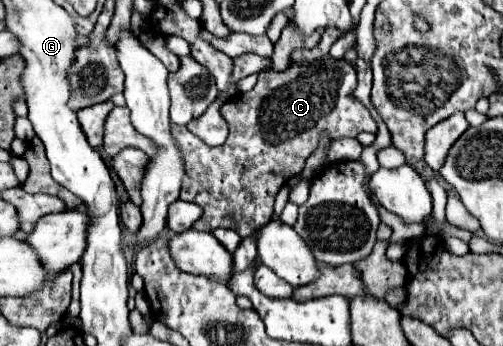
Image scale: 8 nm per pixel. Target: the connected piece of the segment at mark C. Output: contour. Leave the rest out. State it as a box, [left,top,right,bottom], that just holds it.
[171,56,377,238]

